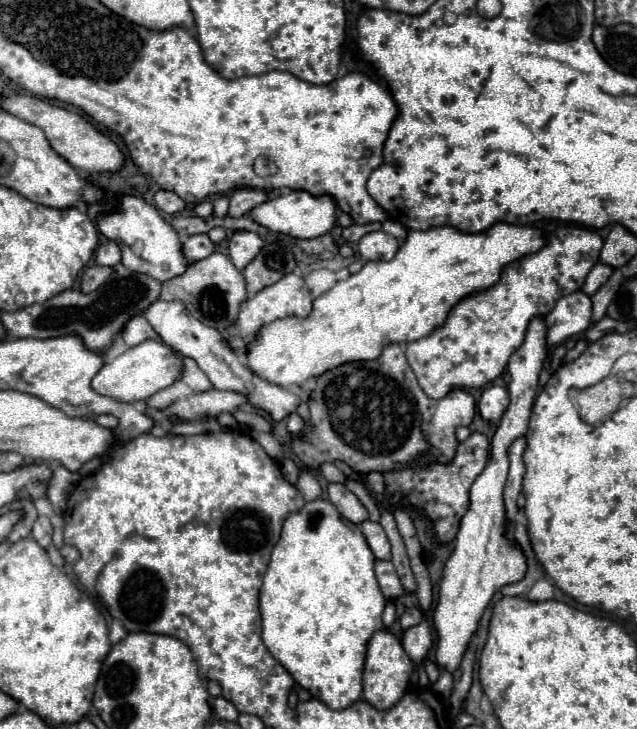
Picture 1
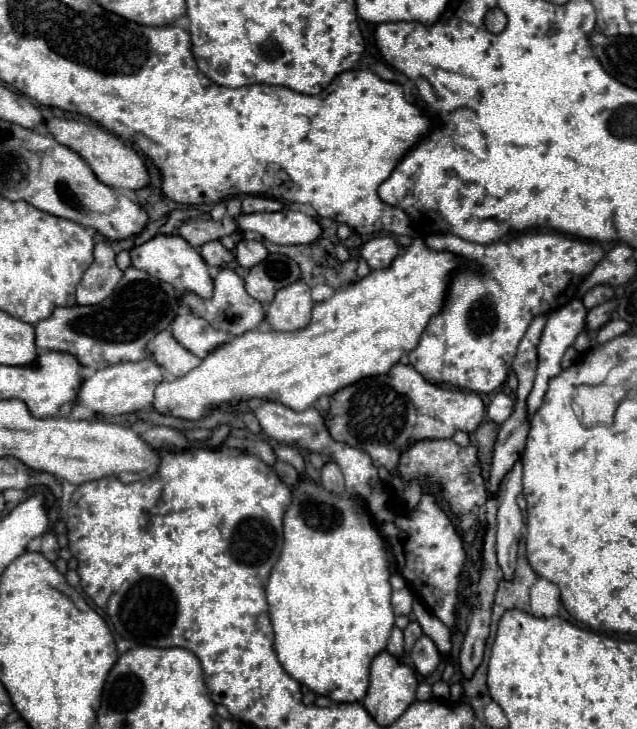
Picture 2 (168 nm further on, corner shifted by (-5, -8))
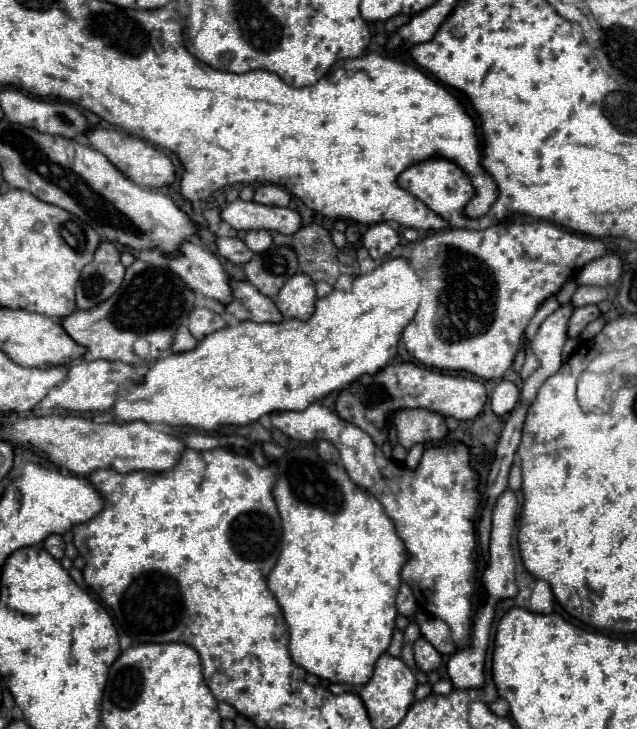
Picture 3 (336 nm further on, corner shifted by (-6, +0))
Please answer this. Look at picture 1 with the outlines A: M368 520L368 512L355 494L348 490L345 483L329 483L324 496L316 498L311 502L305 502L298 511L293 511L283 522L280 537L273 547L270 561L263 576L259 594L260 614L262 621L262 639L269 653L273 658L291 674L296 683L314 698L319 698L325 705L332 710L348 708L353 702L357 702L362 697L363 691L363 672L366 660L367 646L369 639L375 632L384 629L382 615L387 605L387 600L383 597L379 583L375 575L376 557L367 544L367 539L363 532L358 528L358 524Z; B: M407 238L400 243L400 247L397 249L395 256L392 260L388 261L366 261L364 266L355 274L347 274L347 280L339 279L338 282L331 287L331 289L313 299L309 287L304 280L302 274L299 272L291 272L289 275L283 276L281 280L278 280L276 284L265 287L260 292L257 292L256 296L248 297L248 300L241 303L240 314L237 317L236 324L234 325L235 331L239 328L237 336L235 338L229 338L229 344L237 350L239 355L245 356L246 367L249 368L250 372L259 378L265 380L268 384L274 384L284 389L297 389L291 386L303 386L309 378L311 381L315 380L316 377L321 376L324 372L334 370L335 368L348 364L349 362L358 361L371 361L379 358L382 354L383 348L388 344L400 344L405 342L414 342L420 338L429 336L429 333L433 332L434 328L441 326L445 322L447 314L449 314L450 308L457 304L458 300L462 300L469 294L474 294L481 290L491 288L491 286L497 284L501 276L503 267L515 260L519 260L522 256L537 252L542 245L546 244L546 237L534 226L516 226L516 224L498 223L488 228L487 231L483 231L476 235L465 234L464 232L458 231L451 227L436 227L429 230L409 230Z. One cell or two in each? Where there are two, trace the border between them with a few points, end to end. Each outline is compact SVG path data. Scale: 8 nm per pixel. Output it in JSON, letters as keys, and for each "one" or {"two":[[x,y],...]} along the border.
{"A":{"two":[[324,496],[344,517],[356,526]]},"B":{"two":[[314,299],[310,312],[304,316],[281,317],[263,323],[245,346],[245,355]]}}

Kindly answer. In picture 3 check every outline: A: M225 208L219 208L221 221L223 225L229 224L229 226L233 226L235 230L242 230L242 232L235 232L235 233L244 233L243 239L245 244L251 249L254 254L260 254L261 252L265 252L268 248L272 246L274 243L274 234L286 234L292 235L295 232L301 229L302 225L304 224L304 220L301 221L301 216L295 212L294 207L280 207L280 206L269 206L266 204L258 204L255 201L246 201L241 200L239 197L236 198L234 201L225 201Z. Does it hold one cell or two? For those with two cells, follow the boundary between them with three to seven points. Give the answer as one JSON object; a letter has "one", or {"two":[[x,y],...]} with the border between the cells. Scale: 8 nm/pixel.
{"A":{"two":[[243,232],[262,228],[269,230],[273,234]]}}

